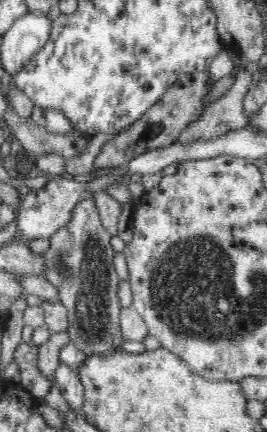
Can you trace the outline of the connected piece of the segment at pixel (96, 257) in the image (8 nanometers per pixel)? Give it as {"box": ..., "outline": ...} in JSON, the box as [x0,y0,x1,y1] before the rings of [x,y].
{"box":[41,196,125,356],"outline":[[[90,196],[82,198],[79,204],[72,209],[67,223],[58,228],[56,232],[49,237],[49,249],[43,253],[43,265],[41,274],[48,282],[52,283],[56,290],[57,298],[68,311],[68,334],[70,340],[86,354],[94,356],[108,356],[110,354],[121,354],[116,351],[116,345],[125,342],[122,328],[120,328],[120,299],[118,299],[118,290],[120,290],[120,279],[114,269],[114,248],[110,244],[111,234],[101,223],[98,208]]]}

